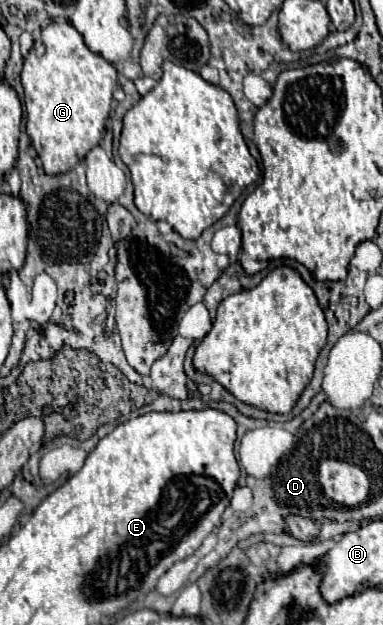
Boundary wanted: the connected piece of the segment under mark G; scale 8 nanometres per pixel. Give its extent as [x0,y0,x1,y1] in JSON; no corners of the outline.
[22,22,118,174]

